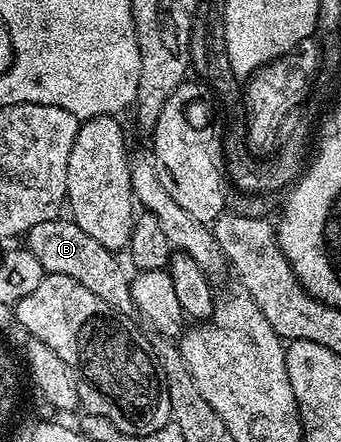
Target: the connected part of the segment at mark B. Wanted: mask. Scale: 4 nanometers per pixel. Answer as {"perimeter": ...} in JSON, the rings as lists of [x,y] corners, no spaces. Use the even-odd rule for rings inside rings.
{"perimeter":[[[69,217],[49,219],[40,225],[32,225],[24,236],[25,250],[31,251],[43,270],[52,275],[63,275],[88,289],[88,293],[96,293],[100,301],[112,305],[118,311],[129,312],[132,307],[132,293],[130,292],[131,276],[126,275],[122,263],[115,252],[104,249],[96,237],[88,237],[80,225],[76,225]]]}

